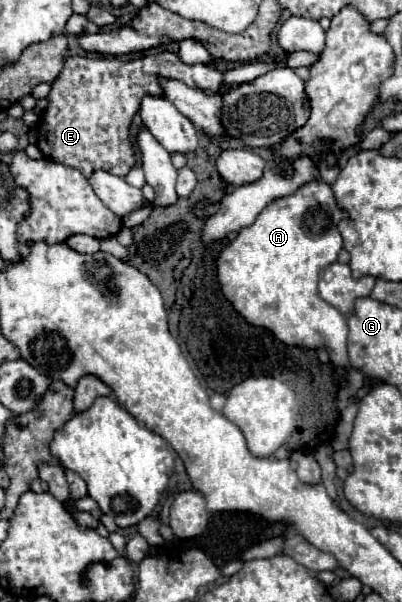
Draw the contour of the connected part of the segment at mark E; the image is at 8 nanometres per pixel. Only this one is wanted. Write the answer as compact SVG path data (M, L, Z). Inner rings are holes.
M161 51L149 57L141 57L135 61L123 61L123 59L89 59L83 55L75 55L69 57L63 65L63 71L59 73L59 77L53 81L51 93L49 93L49 107L43 111L43 117L39 117L39 129L37 129L37 147L41 149L41 153L55 161L55 163L63 163L67 167L75 167L83 173L83 169L87 171L95 171L95 169L105 169L117 177L125 177L127 171L135 165L135 157L133 157L133 149L131 149L131 141L129 141L129 125L133 115L139 111L141 99L143 95L163 95L157 75L169 77L169 79L179 79L183 83L187 83L189 87L197 87L201 91L207 93L217 93L221 89L223 83L223 71L215 65L185 65L181 63L181 59L171 53L171 51Z

